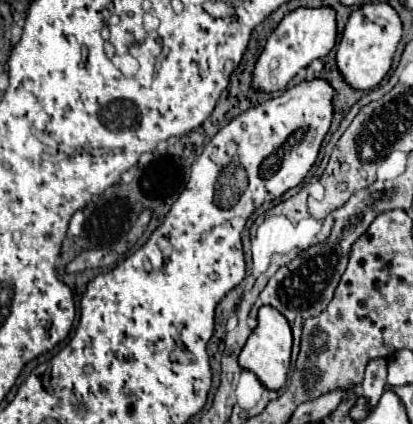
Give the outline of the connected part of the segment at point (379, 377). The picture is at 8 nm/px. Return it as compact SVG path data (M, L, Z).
M375 358L367 364L365 380L361 384L365 398L369 398L371 406L375 406L379 402L385 384L387 384L387 362L385 362L385 358Z

